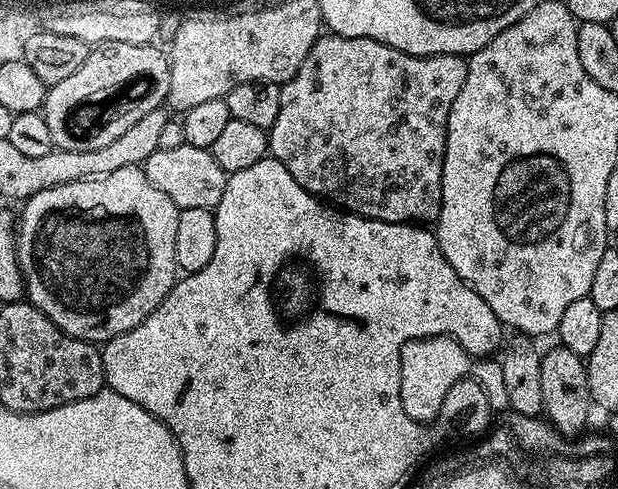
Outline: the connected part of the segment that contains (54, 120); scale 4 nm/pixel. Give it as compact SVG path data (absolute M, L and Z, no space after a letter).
M124 42L96 45L73 76L50 87L41 113L45 124L49 124L49 133L53 135L56 147L60 150L72 150L75 146L75 138L67 138L67 130L63 130L63 114L67 114L67 106L75 106L79 98L99 98L99 94L107 94L111 86L119 86L119 82L123 82L123 78L131 78L131 74L151 74L151 78L155 78L155 86L169 86L171 64L168 55L164 51L162 54L158 48L160 49L155 44L142 46Z

